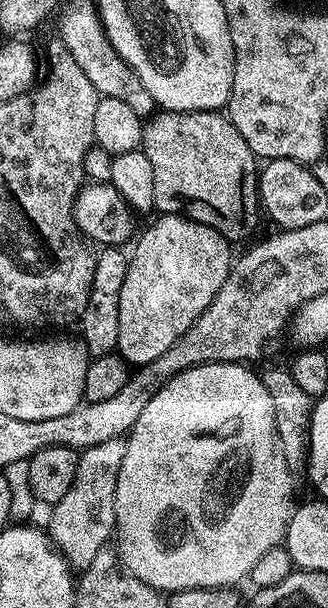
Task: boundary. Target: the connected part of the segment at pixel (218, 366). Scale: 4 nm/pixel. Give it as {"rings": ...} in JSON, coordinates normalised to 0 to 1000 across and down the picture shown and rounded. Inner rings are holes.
{"rings":[[[646,595],[582,605],[524,622],[436,671],[424,691],[387,715],[375,763],[363,770],[363,789],[351,803],[351,903],[372,933],[402,949],[436,954],[482,974],[524,974],[570,967],[643,967],[646,964],[726,962],[723,956],[756,952],[765,934],[823,901],[860,896],[869,870],[899,837],[893,826],[896,775],[884,773],[863,750],[863,730],[851,730],[851,711],[838,704],[838,669],[826,664],[826,645],[802,638],[796,615],[759,610],[756,600],[732,595]]]}

